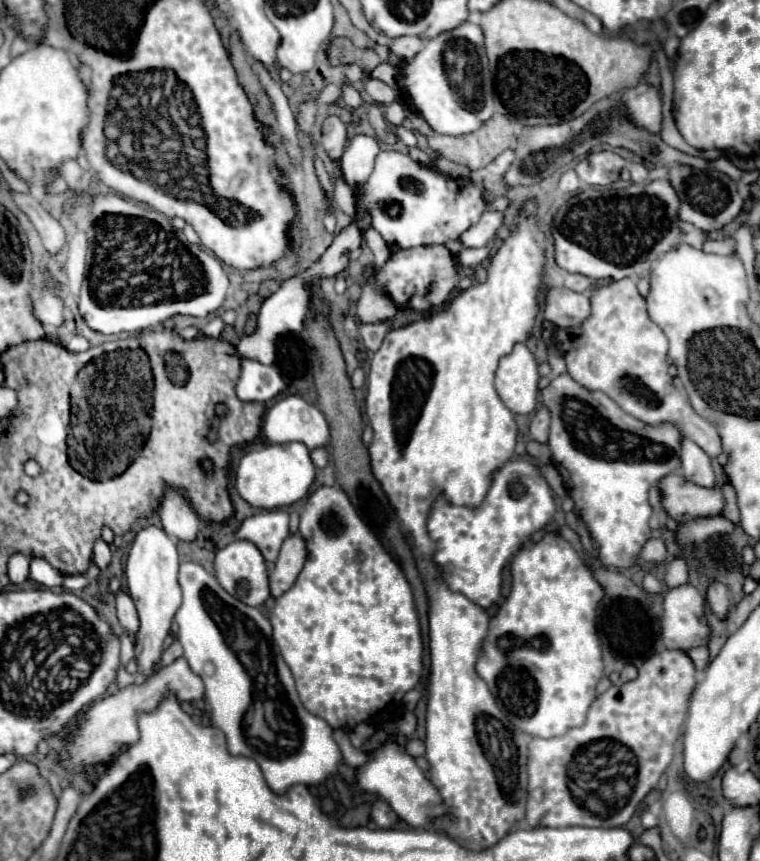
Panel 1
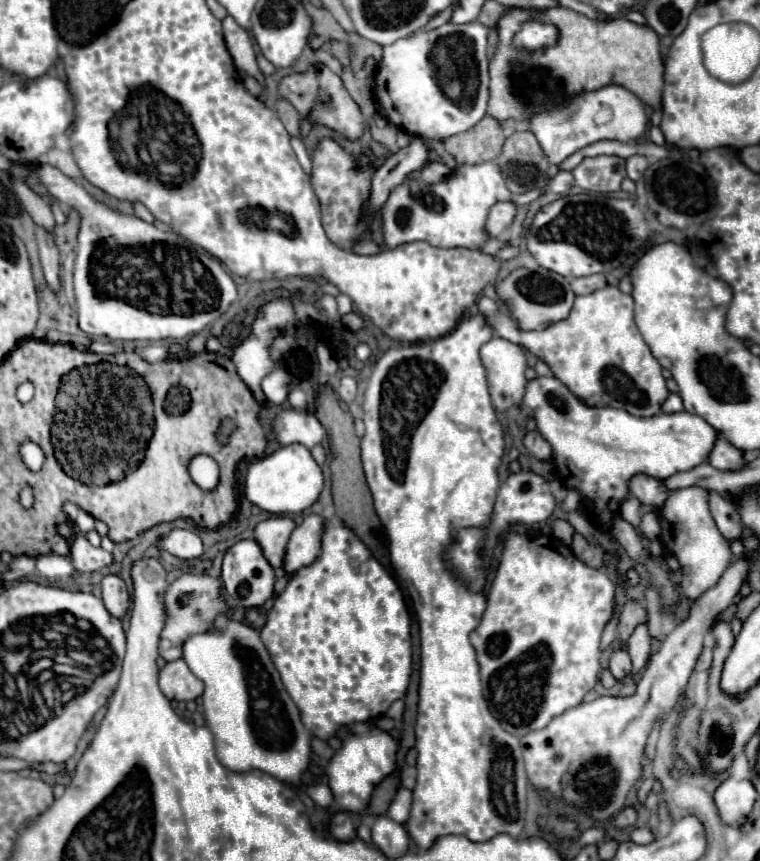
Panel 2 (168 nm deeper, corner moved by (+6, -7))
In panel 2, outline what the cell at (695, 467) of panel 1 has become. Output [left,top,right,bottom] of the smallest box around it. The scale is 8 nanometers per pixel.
[708,491,742,539]

